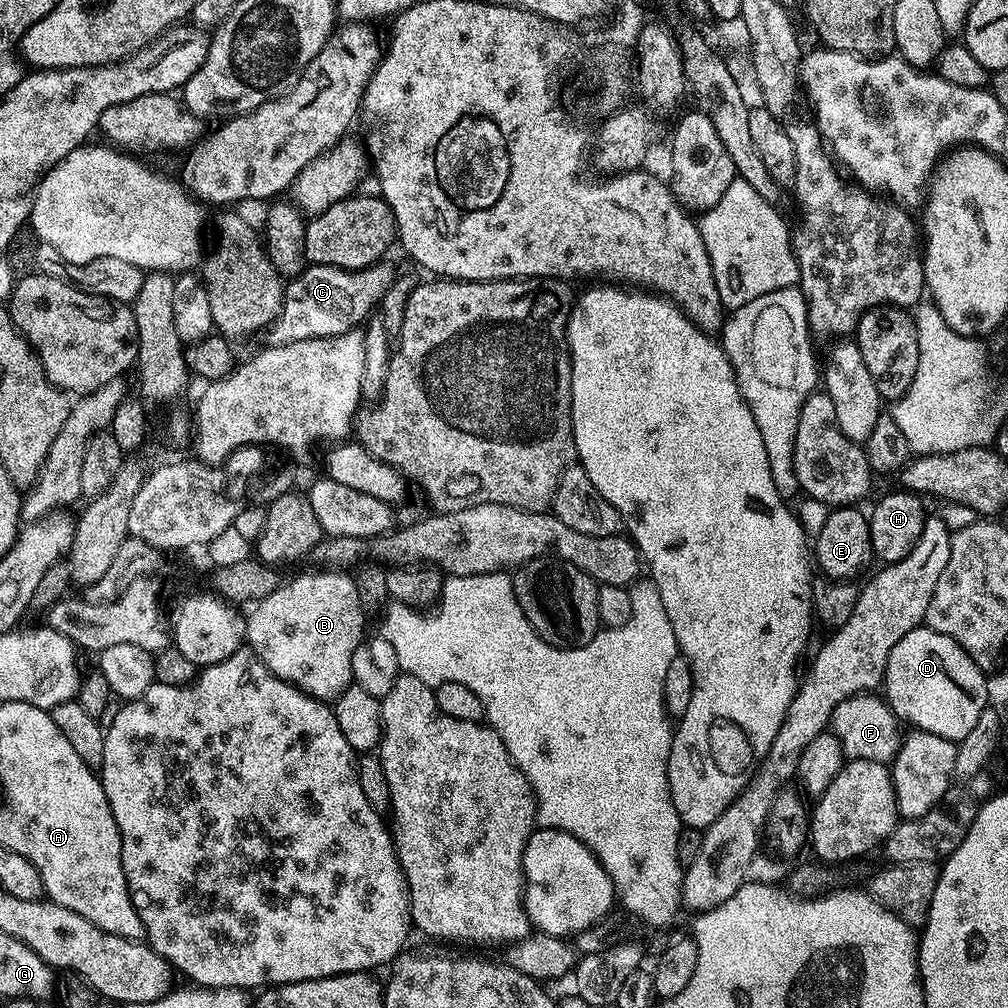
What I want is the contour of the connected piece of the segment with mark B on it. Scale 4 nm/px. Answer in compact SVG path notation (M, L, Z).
M340 570L315 571L316 572L308 573L306 576L294 577L289 584L281 583L267 598L265 598L265 600L259 601L259 603L253 607L256 609L254 609L252 613L250 611L247 613L248 634L246 637L246 644L247 647L251 648L252 651L256 653L258 659L260 659L275 676L282 678L286 683L292 684L298 691L304 692L307 696L312 696L315 700L332 702L339 698L339 696L341 696L353 683L351 659L354 655L355 648L365 639L366 632L364 632L364 621L366 621L366 615L362 610L362 606L359 605L358 590L356 589L354 579L351 575L345 574Z

